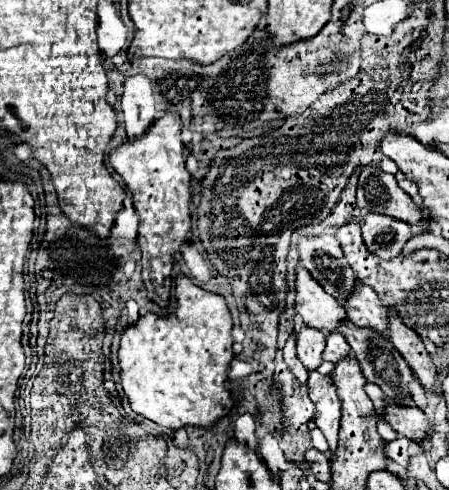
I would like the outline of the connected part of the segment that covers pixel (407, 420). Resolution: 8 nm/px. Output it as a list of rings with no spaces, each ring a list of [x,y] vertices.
[[[391,404],[387,406],[385,422],[389,422],[395,432],[413,442],[421,442],[431,432],[429,418],[419,408],[397,408],[397,404]]]

